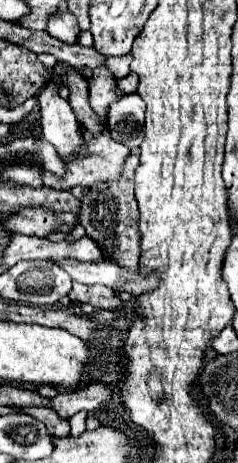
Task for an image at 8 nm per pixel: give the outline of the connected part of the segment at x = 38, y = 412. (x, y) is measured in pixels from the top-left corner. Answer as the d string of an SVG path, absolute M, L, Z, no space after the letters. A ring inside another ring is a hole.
M27 407L25 409L27 415L43 421L49 429L49 433L53 433L53 437L67 437L69 431L71 431L71 425L69 425L69 419L61 419L57 415L57 411L53 409L47 409L47 407Z

